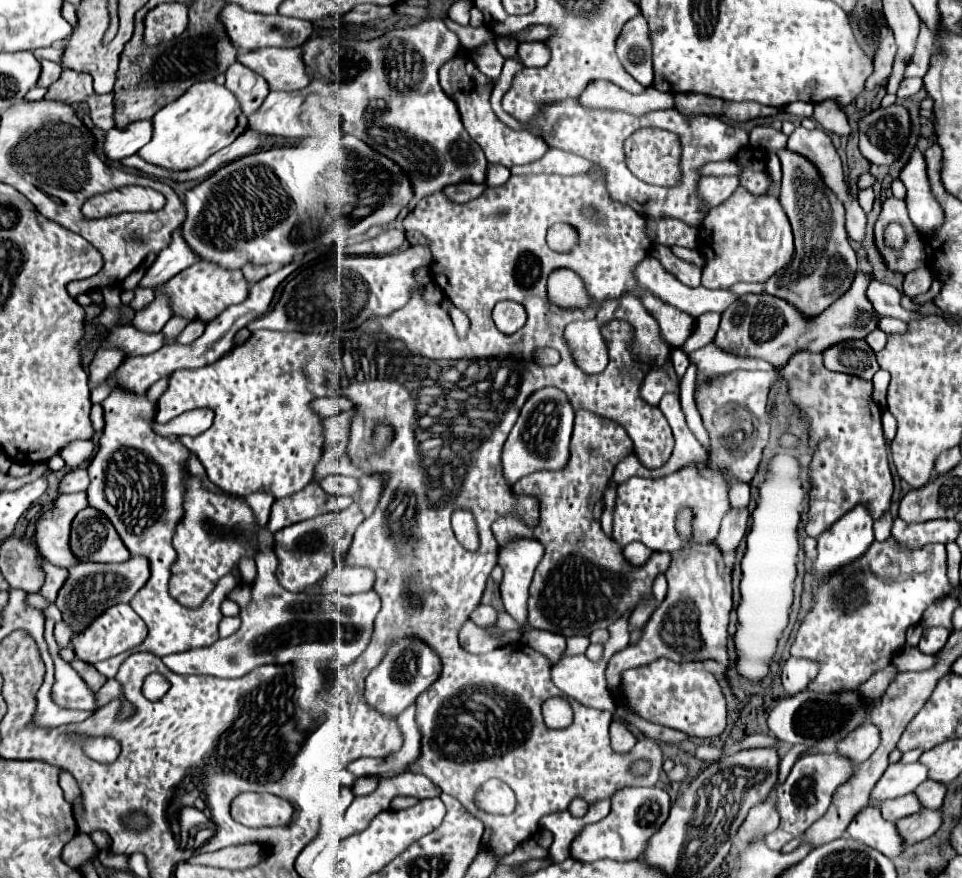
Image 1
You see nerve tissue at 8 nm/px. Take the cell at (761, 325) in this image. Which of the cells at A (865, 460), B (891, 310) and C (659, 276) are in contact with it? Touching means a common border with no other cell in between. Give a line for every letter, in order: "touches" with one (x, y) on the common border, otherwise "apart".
A: touches (799, 352)
B: touches (869, 300)
C: touches (728, 306)

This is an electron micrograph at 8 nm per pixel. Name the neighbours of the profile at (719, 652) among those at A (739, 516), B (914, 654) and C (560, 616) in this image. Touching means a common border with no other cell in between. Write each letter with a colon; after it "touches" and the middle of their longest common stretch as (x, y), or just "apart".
A: touches (719, 548)
B: apart
C: touches (669, 563)

